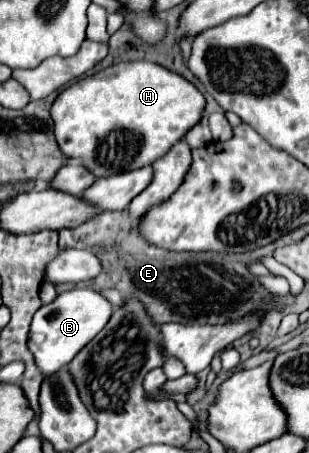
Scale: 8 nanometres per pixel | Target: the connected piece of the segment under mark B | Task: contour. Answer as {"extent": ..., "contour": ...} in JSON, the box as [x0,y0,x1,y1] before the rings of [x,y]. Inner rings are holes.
{"extent":[28,288,112,376],"contour":[[[74,288],[58,294],[50,304],[44,304],[34,314],[28,340],[28,348],[36,358],[38,370],[44,376],[52,376],[66,366],[68,360],[72,360],[72,356],[76,356],[76,352],[80,352],[80,348],[84,348],[84,344],[88,344],[106,326],[112,310],[112,304],[92,288]]]}

